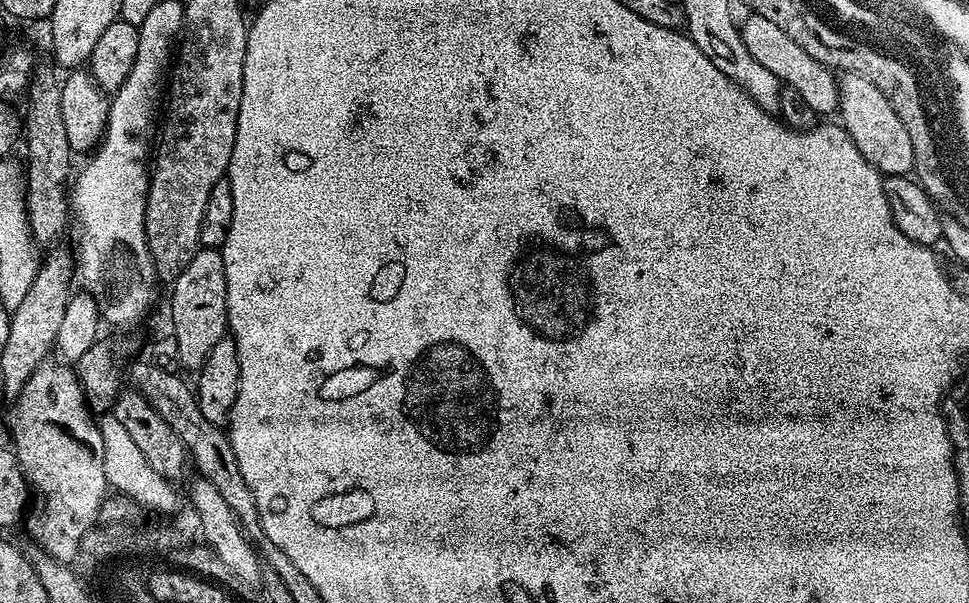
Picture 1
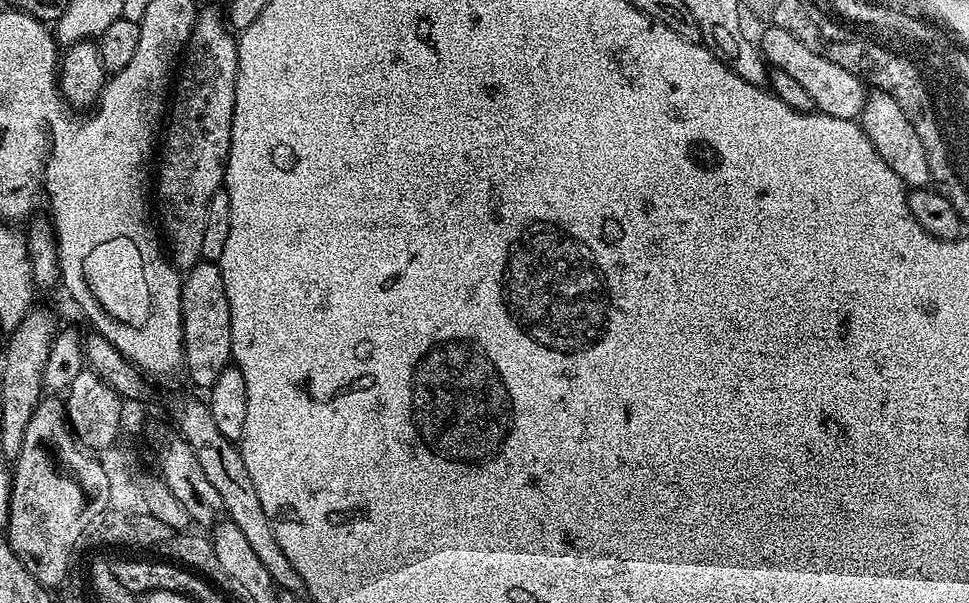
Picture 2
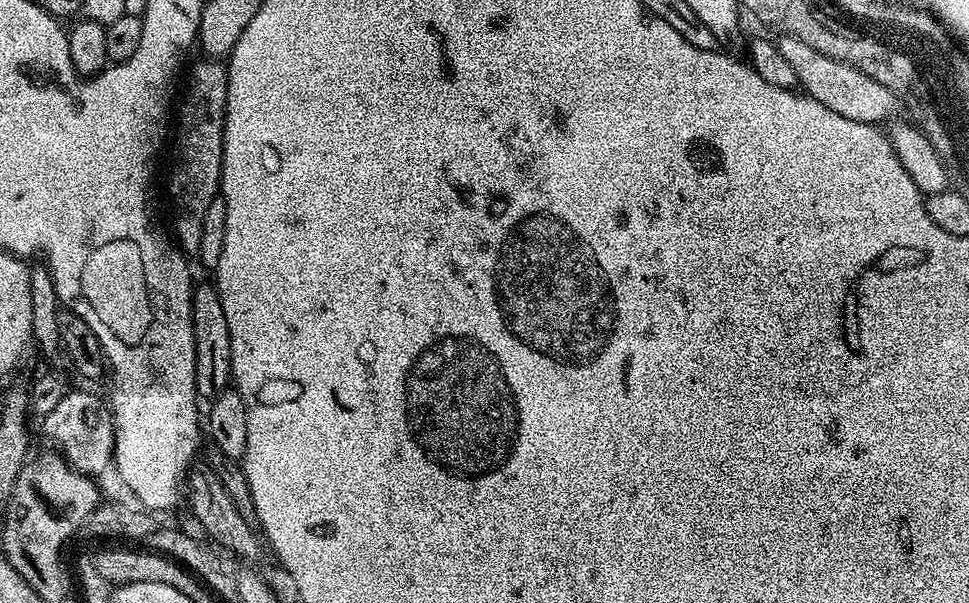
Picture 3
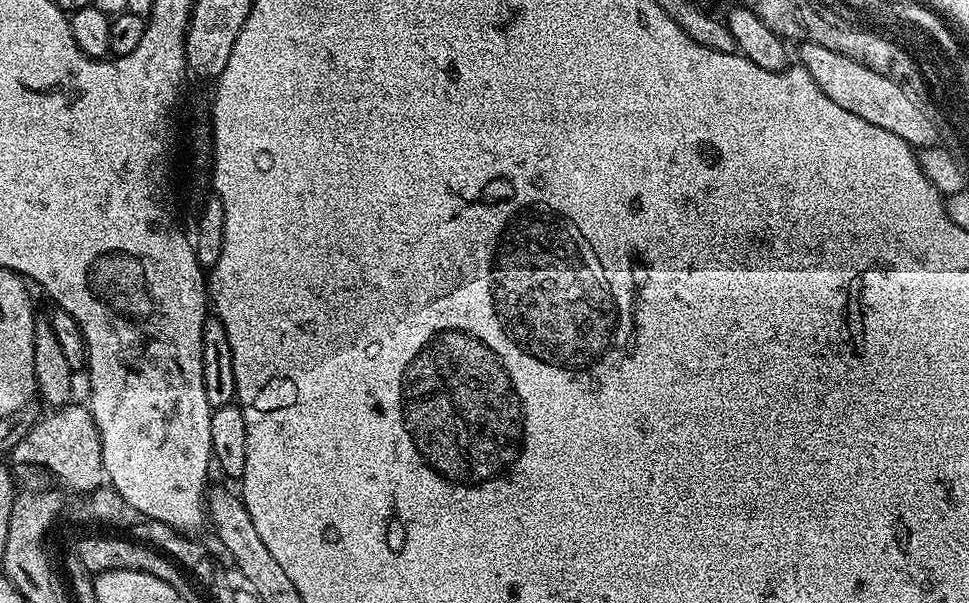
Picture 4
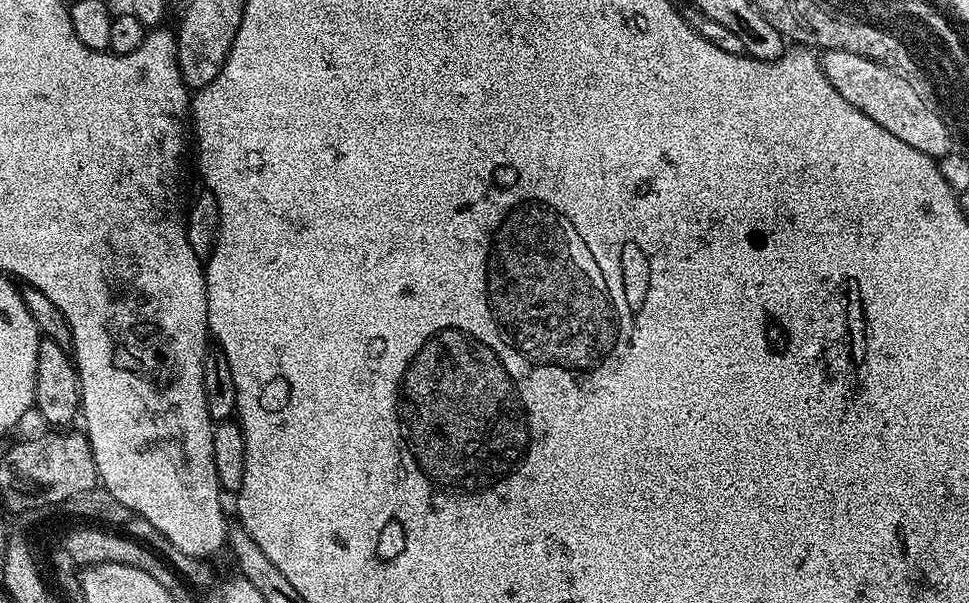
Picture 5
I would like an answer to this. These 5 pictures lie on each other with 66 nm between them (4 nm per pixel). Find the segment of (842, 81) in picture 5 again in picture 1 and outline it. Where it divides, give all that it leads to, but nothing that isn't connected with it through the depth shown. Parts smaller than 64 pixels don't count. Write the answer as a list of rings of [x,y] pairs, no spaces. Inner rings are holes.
[[[748,14],[740,24],[740,37],[746,42],[746,50],[766,70],[772,71],[774,78],[778,78],[785,88],[798,90],[802,99],[815,111],[817,117],[828,118],[840,107],[840,85],[832,69],[822,66],[822,62],[814,62],[794,38],[789,38],[779,26],[774,26],[770,18],[762,18],[755,14]]]

